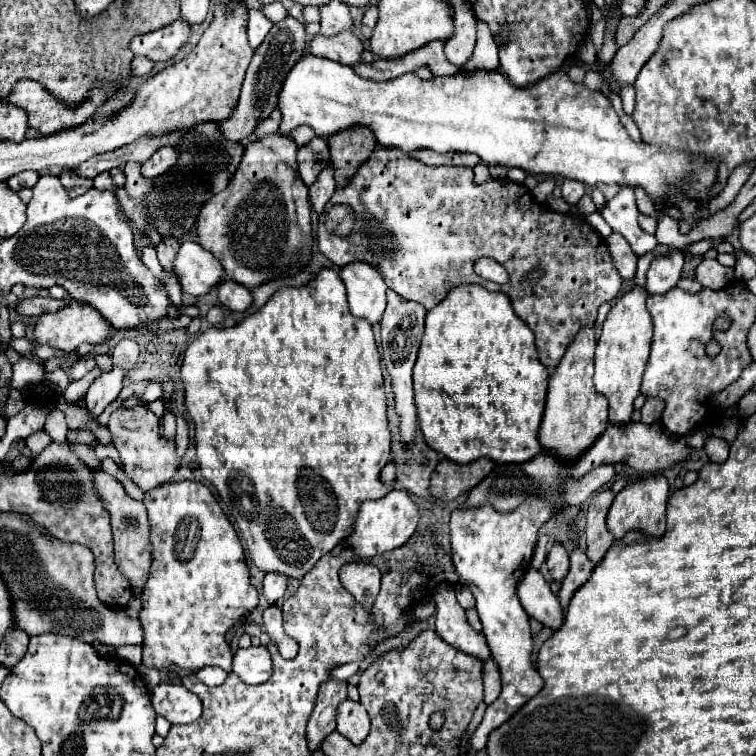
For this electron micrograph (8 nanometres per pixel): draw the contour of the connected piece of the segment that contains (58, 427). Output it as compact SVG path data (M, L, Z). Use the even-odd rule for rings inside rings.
M52 409L52 413L48 413L48 419L46 419L46 425L44 425L46 433L52 437L52 441L56 443L66 443L66 433L68 433L68 427L66 427L66 419L64 419L64 413L60 409Z

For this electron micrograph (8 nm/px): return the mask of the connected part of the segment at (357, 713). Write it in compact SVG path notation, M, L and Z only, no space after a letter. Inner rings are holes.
M346 699L344 703L340 703L336 723L338 723L336 731L356 745L368 737L370 719L368 719L368 713L364 711L364 705L360 705L358 701Z

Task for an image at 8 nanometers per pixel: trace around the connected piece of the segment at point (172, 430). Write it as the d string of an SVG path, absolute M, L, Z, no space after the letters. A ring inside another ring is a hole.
M165 413L162 418L163 436L169 440L176 434L176 417L173 413Z

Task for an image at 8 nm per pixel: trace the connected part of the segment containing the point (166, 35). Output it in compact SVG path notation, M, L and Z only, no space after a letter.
M176 19L172 25L162 27L160 31L152 31L148 35L136 35L130 47L134 55L144 55L152 61L166 61L170 59L190 37L190 27Z

